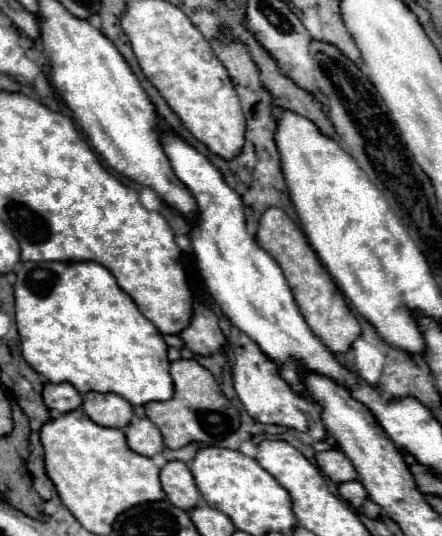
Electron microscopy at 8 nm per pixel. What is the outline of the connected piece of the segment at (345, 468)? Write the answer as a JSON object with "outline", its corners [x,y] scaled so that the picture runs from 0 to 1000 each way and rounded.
{"outline":[[[742,840],[742,843],[719,843],[715,847],[719,869],[729,873],[729,881],[751,892],[756,899],[792,899],[792,896],[810,896],[810,881],[796,869],[796,862],[783,854],[783,847],[774,840]]]}

